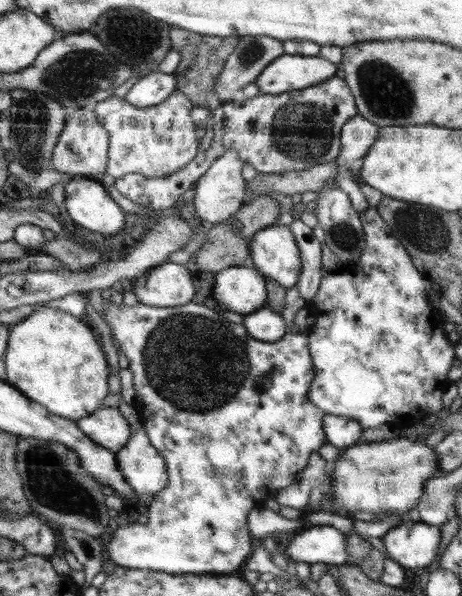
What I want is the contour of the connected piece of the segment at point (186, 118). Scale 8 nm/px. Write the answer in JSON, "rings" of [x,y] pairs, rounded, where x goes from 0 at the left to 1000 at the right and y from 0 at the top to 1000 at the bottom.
{"rings":[[[377,149],[353,173],[327,180],[294,180],[268,166],[240,161],[212,171],[199,183],[212,193],[221,210],[236,220],[236,268],[229,292],[253,300],[277,292],[301,292],[310,297],[366,297],[405,280],[405,272],[420,267],[429,255],[431,235],[424,225],[426,208],[413,198],[418,185],[413,168],[400,158]]]}

